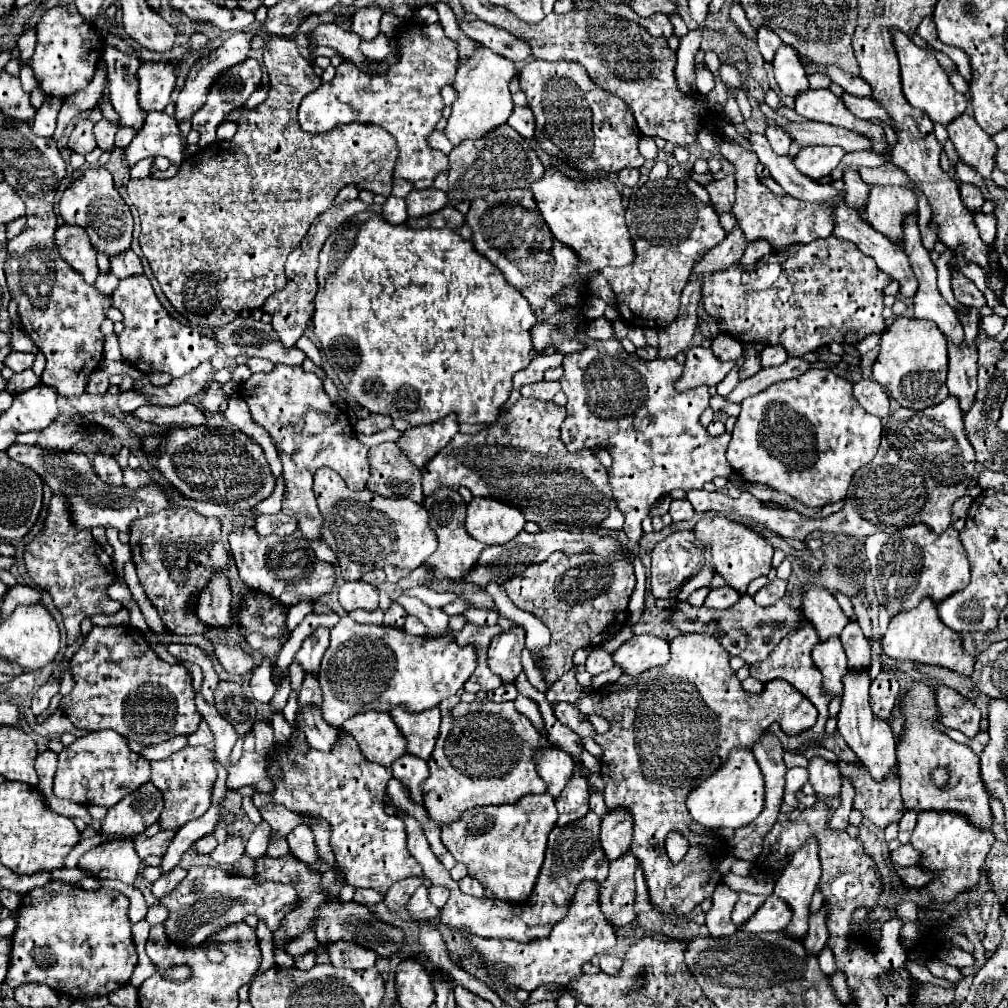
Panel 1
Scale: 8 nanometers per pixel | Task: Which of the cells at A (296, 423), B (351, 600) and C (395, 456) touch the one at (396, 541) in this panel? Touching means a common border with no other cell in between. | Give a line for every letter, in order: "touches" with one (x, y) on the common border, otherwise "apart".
A: touches (315, 496)
B: touches (353, 580)
C: touches (392, 497)

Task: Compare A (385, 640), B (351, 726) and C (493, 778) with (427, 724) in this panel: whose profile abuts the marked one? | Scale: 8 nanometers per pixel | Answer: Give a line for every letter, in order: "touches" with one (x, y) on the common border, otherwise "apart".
A: touches (412, 713)
B: touches (400, 731)
C: touches (438, 733)

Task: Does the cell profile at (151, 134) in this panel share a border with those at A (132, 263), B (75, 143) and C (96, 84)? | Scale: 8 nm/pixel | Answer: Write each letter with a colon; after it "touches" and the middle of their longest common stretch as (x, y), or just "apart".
A: apart
B: apart
C: apart

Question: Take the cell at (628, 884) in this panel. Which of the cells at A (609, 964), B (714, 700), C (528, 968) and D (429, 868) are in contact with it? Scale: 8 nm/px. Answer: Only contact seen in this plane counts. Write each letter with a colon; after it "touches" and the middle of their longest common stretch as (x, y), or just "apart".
A: apart
B: touches (634, 856)
C: touches (602, 911)
D: touches (607, 873)

